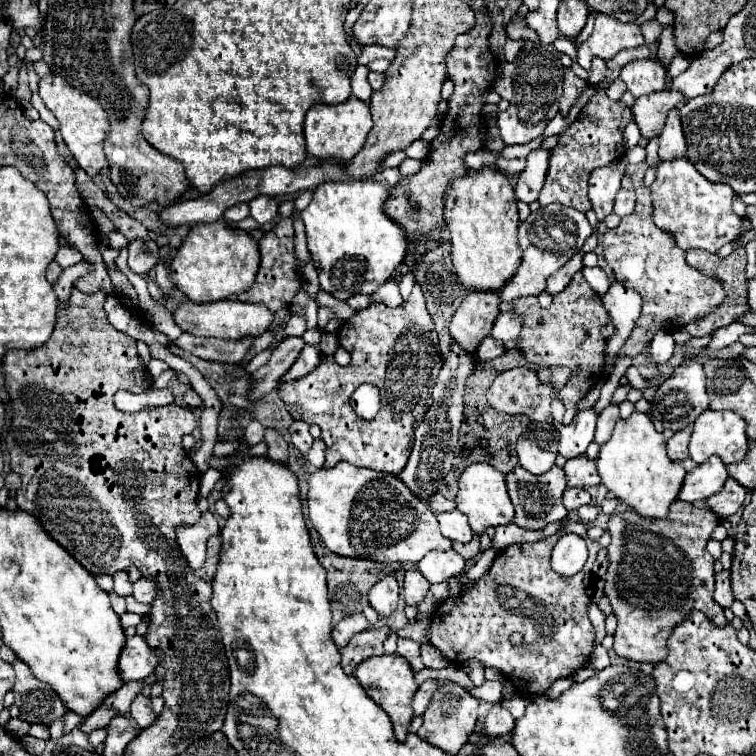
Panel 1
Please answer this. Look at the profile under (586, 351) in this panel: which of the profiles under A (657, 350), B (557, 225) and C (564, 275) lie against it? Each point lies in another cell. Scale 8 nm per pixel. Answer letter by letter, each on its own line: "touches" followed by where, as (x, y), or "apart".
A: apart
B: touches (524, 296)
C: touches (568, 283)

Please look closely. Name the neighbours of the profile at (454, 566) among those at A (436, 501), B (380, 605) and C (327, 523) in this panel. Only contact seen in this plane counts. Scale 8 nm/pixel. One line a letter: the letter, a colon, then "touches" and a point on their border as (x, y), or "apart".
A: apart
B: apart
C: touches (430, 551)

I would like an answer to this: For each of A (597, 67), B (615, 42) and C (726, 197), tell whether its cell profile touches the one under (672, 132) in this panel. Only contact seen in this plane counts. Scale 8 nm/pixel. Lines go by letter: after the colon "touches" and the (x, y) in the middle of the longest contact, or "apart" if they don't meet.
A: apart
B: apart
C: touches (673, 159)

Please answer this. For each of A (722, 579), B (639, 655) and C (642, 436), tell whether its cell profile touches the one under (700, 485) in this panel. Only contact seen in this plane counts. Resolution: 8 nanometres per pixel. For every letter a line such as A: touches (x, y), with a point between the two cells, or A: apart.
A: apart
B: touches (685, 501)
C: touches (681, 485)

